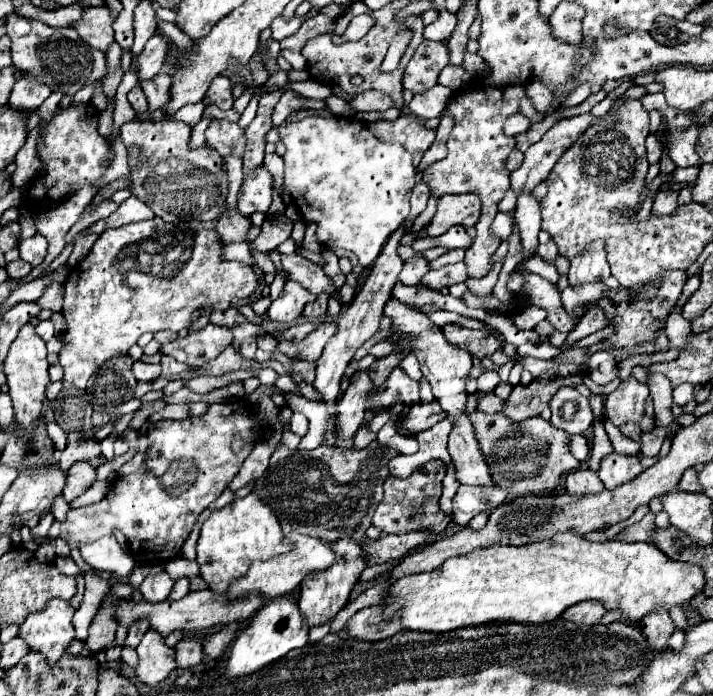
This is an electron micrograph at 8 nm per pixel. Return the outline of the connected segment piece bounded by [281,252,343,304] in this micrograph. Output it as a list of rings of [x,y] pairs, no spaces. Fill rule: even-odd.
[[[297,252],[287,254],[287,256],[283,254],[281,264],[289,272],[289,278],[303,284],[303,288],[307,288],[311,294],[335,296],[339,300],[339,304],[343,304],[341,296],[339,296],[339,290],[333,286],[331,276],[327,276],[319,264],[313,264],[311,260],[299,256]]]

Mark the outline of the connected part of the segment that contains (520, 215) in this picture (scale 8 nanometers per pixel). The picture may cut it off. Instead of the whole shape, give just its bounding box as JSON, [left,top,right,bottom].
[515,194,541,256]

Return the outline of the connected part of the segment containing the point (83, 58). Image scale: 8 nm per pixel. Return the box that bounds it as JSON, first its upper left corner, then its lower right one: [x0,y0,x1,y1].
[7,14,107,96]

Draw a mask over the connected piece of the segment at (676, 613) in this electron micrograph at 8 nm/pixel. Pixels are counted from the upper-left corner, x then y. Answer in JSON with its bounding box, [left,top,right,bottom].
[669,606,690,631]

